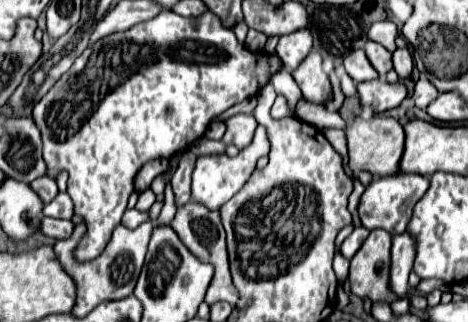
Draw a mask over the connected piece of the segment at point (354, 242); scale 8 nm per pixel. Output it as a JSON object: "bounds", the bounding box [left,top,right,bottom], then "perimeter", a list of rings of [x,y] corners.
{"bounds":[341,227,369,259],"perimeter":[[[355,227],[355,231],[341,243],[341,255],[345,259],[351,259],[359,251],[359,247],[367,239],[367,235],[369,235],[369,231],[365,227]]]}

